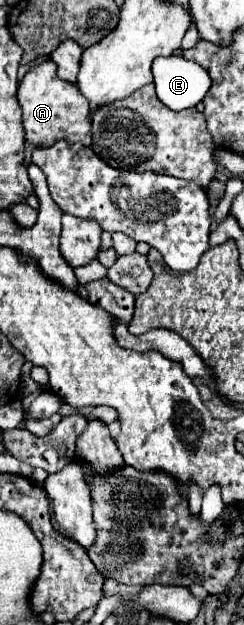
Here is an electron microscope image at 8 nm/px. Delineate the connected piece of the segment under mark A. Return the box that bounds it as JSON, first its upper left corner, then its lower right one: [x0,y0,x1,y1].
[18,59,90,147]

